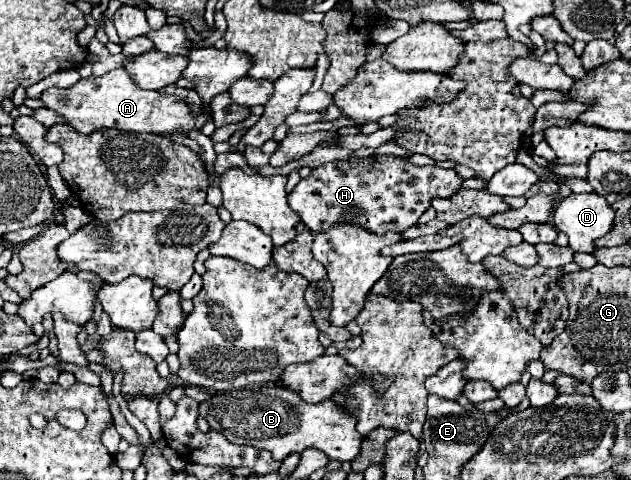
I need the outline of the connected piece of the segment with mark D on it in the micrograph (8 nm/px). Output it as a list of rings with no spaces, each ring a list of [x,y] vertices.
[[[571,194],[553,212],[553,224],[567,234],[569,246],[587,254],[593,254],[597,250],[595,240],[613,228],[613,218],[611,204],[599,194]]]

